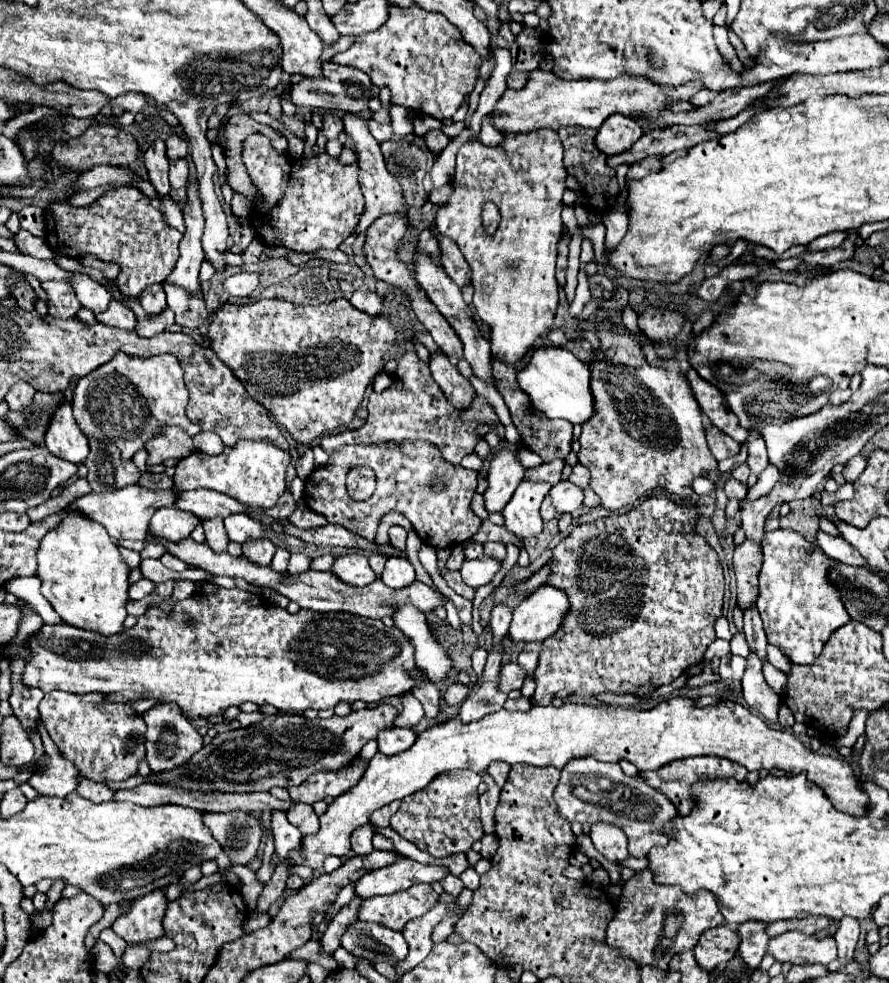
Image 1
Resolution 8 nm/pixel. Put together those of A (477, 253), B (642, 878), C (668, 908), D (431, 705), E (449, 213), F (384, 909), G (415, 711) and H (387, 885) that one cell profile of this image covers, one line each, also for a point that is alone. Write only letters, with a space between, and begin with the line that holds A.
A E
B C
D
F
G
H

